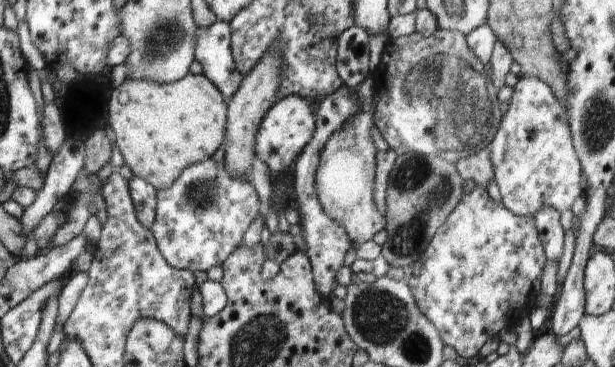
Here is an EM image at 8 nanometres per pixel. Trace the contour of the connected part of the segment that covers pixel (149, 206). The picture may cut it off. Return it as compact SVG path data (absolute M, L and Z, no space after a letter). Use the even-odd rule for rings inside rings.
M133 176L127 182L138 221L142 227L150 230L155 220L157 191L150 183L138 176Z

